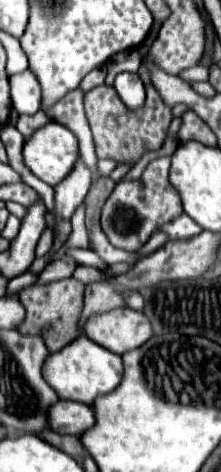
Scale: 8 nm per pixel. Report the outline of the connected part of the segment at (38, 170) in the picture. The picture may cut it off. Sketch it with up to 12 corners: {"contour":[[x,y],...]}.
{"contour":[[49,121],[23,147],[25,165],[47,185],[79,159],[77,137]]}

